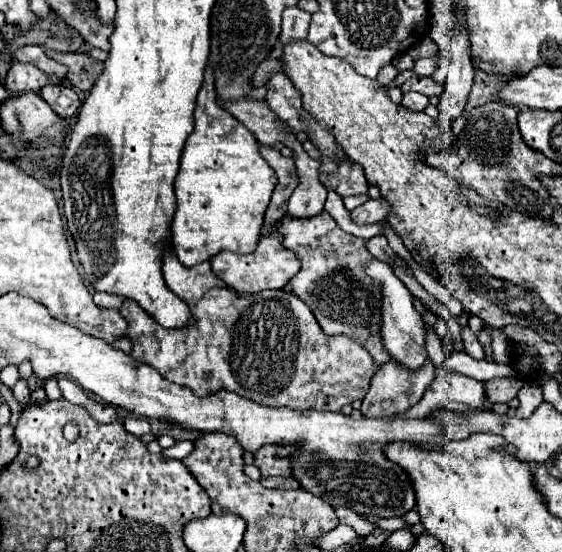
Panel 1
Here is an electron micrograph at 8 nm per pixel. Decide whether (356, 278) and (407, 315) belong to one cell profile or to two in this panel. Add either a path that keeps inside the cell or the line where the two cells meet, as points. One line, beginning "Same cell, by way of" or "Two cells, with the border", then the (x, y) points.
Two cells, with the border (374, 259), (366, 265), (366, 273), (373, 280), (378, 280), (382, 284), (381, 336), (384, 347), (392, 359)

